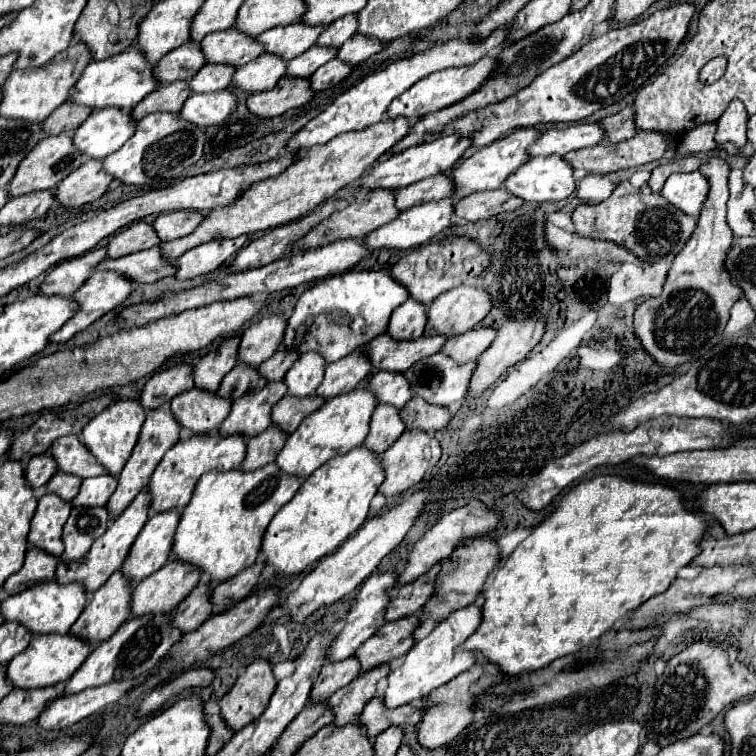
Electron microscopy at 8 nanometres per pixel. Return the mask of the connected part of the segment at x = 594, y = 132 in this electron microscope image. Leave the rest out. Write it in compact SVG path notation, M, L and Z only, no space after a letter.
M575 123L567 129L543 129L539 137L527 147L527 155L565 155L569 151L599 145L605 133L597 123Z

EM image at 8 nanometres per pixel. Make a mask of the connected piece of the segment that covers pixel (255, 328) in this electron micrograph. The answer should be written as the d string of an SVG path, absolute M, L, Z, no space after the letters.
M267 315L253 321L245 331L239 345L239 363L259 367L261 361L269 359L283 343L287 319L283 315Z

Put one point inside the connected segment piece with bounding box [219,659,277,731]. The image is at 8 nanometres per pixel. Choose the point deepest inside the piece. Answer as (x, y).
(248, 698)

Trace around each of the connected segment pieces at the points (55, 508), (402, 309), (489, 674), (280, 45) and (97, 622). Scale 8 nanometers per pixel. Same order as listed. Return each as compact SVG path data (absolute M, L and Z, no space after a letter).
M45 493L39 497L37 513L31 521L29 531L29 547L39 547L55 557L61 557L63 553L63 525L71 513L71 501L63 501L55 493Z
M409 297L403 305L399 305L393 311L387 331L397 341L417 339L423 335L425 323L427 323L427 307L417 299Z
M477 663L469 671L457 675L449 683L441 685L437 691L431 691L425 699L413 703L417 709L423 709L423 717L417 723L417 741L425 749L437 749L445 743L453 741L471 721L473 721L473 697L477 697L485 687L491 687L493 683L499 683L501 679L507 679L493 667L493 663Z
M303 21L289 23L285 27L273 27L265 33L261 33L257 39L265 45L267 53L277 53L285 61L291 61L305 53L309 47L313 47L323 33L325 25L305 25Z
M115 571L111 575L111 579L91 595L81 617L73 623L71 633L79 635L83 639L89 639L91 645L97 645L97 643L109 639L131 617L131 591L133 591L133 583L129 583L129 579L121 571Z

